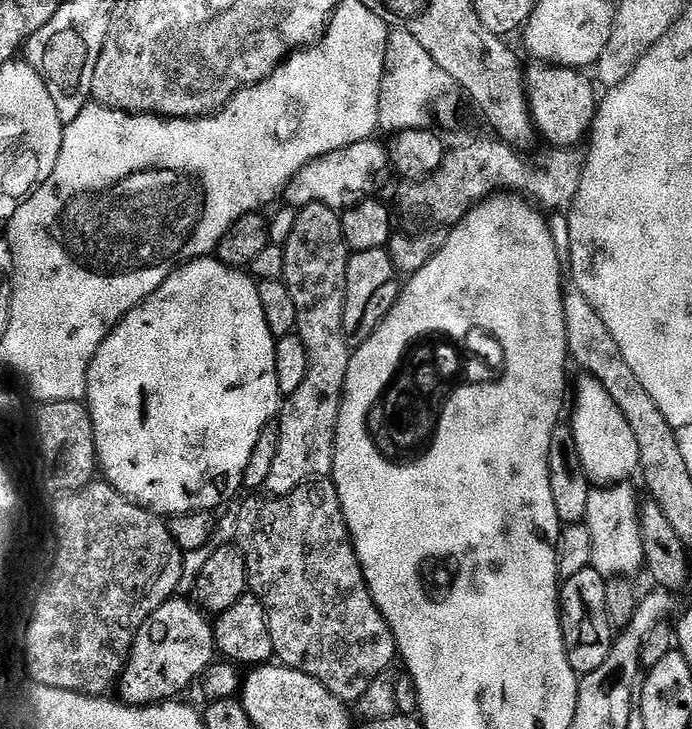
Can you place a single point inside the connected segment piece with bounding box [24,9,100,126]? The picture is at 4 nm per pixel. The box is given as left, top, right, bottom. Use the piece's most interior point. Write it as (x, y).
(62, 57)

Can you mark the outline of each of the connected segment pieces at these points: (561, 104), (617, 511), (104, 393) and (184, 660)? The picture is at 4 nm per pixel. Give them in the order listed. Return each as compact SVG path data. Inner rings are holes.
M532 66L526 72L526 87L528 89L528 106L532 109L532 120L536 124L537 133L544 136L556 148L572 148L580 139L587 137L592 131L592 124L596 120L598 107L598 92L592 89L593 81L584 77L583 71L559 66Z
M631 481L619 485L594 488L586 500L586 514L583 518L586 537L590 540L590 566L600 576L609 580L617 577L630 578L643 569L644 552L641 529L641 513L638 512L638 496Z
M193 258L177 267L175 272L171 272L167 278L162 282L162 286L158 286L158 290L154 290L144 301L136 308L128 311L120 323L109 332L108 337L100 343L100 348L97 354L92 359L87 375L86 395L88 400L86 404L93 413L95 413L94 420L97 425L108 424L108 428L100 428L96 438L96 454L98 457L99 467L102 469L103 479L111 484L113 488L117 488L122 495L127 496L128 499L133 500L135 504L142 508L148 509L149 512L155 512L164 518L171 518L173 516L186 515L189 512L203 512L205 510L216 510L219 504L224 504L236 491L241 491L243 485L243 474L246 472L247 463L250 462L250 456L254 453L254 448L258 443L258 438L263 434L263 430L268 425L273 423L274 417L279 413L282 407L282 397L278 390L278 374L275 370L275 348L277 339L272 336L271 330L267 325L266 316L263 313L262 303L258 298L257 281L247 271L239 268L231 268L223 264L221 260L215 258Z
M173 598L168 601L166 605L166 613L168 612L168 628L164 628L159 632L158 629L152 628L153 626L142 627L136 631L136 640L132 644L132 650L128 653L128 659L118 677L118 688L120 684L120 696L119 699L123 703L129 706L156 706L159 700L172 700L175 698L179 692L184 692L188 687L195 685L200 676L203 675L205 669L208 668L209 664L213 663L214 657L217 655L216 650L216 634L211 623L208 624L204 619L206 619L205 613L201 609L197 608L195 603L191 599L185 598L185 600L180 600L181 598Z

